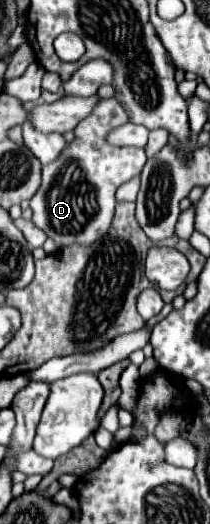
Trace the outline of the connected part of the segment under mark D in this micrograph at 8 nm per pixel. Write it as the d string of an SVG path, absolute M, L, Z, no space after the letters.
M100 100L92 114L74 130L78 140L68 144L66 152L62 152L54 164L42 168L42 186L30 200L34 212L32 220L56 242L58 248L66 248L66 244L90 244L90 240L104 236L114 216L116 188L142 172L146 164L144 148L118 148L106 144L106 132L126 122L128 116L118 100Z

